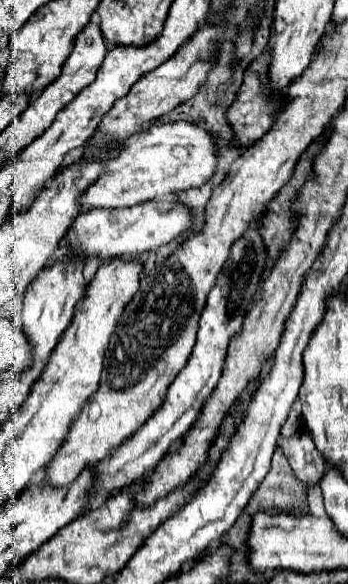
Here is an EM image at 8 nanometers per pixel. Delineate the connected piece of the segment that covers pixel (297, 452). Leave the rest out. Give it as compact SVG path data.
M302 430L298 432L296 436L292 438L282 438L278 442L280 450L284 452L284 456L288 458L290 462L290 468L292 472L296 474L296 478L308 486L308 488L314 488L316 482L324 476L326 472L326 460L324 456L316 450L314 446L314 440L310 436L308 430Z

